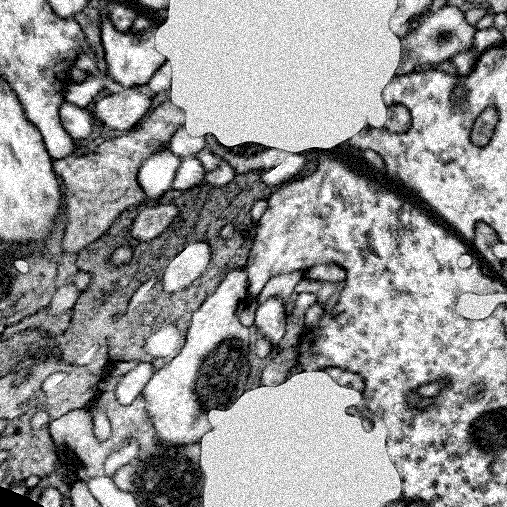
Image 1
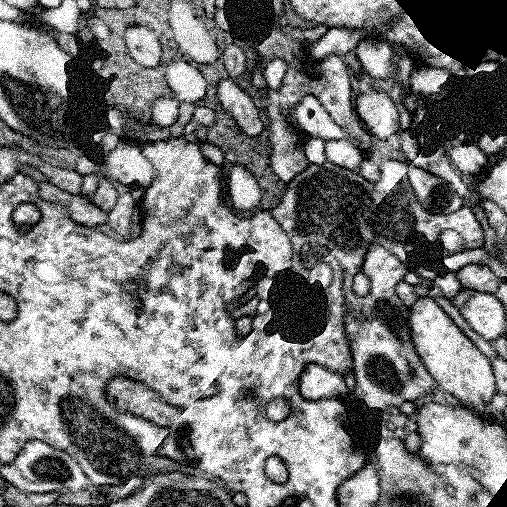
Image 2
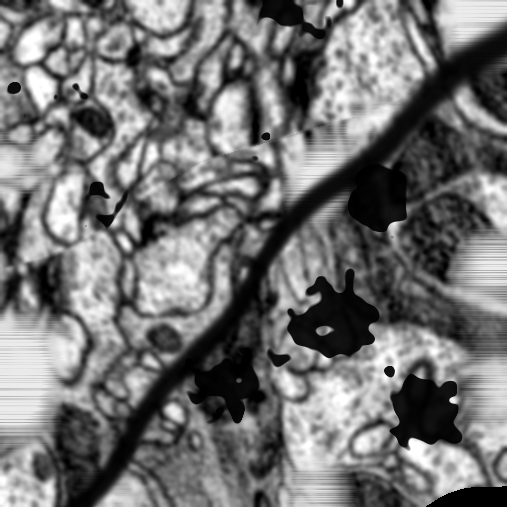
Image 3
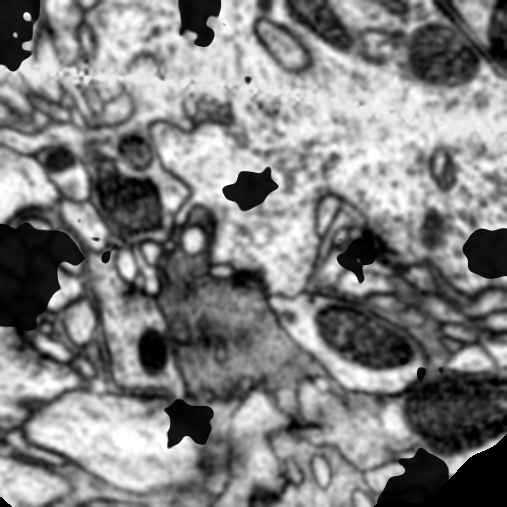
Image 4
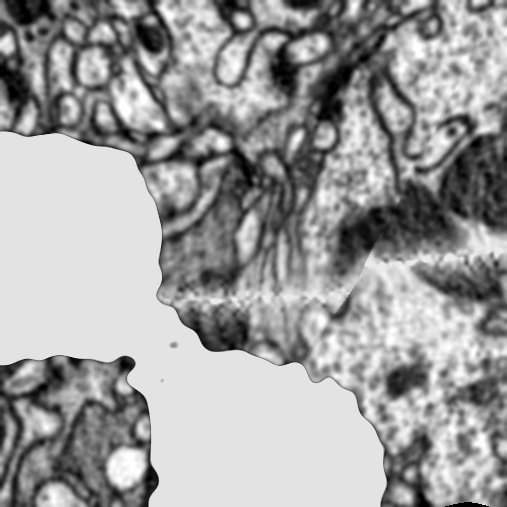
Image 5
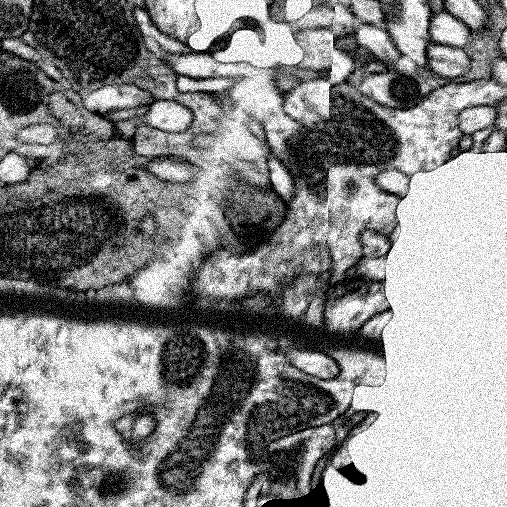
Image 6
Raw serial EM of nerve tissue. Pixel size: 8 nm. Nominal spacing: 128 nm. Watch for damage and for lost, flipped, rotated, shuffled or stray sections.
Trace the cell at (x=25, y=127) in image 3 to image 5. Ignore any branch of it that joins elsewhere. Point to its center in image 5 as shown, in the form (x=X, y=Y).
(x=103, y=33)

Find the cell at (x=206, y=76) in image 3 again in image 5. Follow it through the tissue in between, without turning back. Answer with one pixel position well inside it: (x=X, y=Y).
(x=243, y=20)

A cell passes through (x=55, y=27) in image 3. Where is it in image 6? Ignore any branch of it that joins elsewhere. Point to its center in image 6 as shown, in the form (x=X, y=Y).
(x=461, y=3)

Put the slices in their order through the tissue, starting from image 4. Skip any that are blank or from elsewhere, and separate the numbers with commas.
4, 1, 2, 6, 5, 3

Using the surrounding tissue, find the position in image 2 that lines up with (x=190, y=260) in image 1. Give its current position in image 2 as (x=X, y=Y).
(x=191, y=87)

